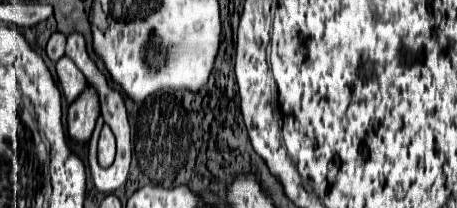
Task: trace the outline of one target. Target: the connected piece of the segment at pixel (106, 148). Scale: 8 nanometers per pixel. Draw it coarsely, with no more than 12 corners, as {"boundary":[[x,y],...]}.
{"boundary":[[107,124],[99,136],[99,164],[111,166],[115,158],[115,136]]}

